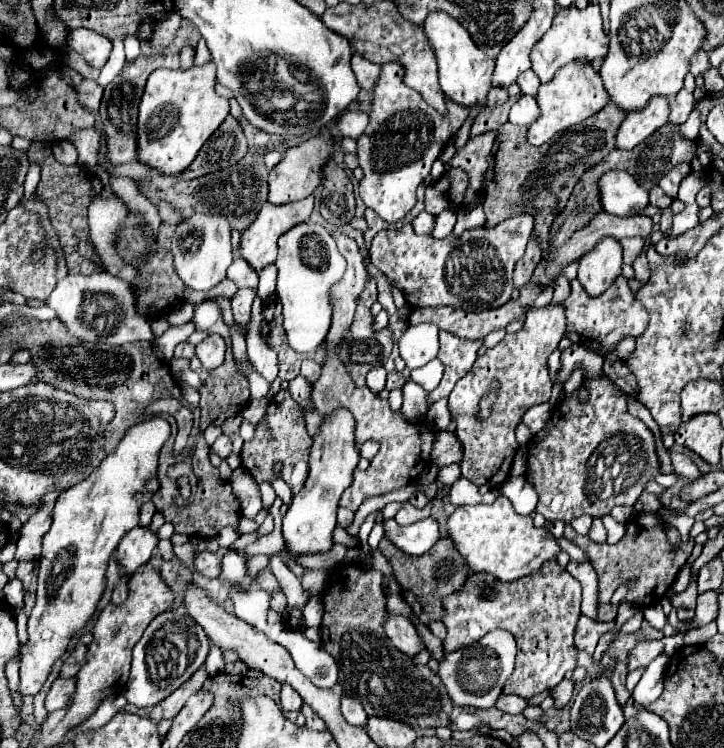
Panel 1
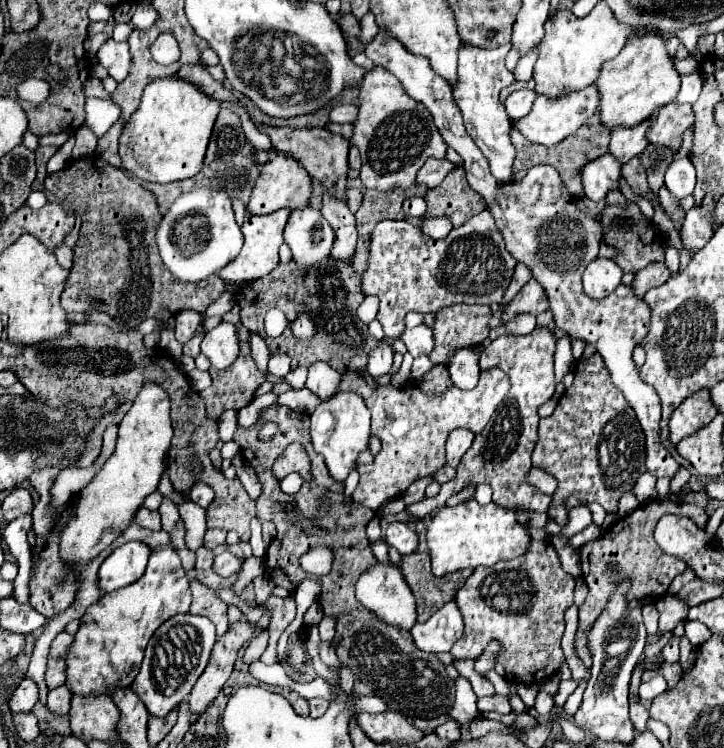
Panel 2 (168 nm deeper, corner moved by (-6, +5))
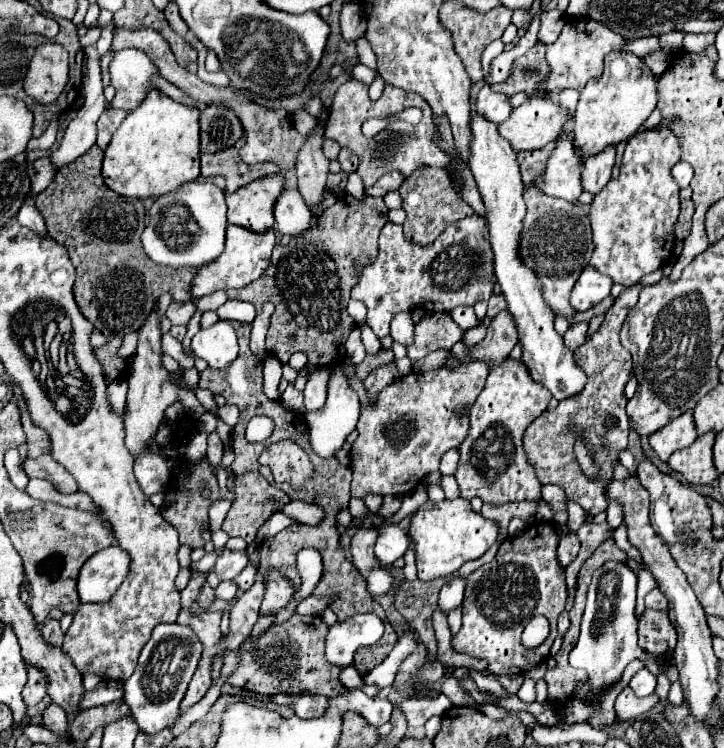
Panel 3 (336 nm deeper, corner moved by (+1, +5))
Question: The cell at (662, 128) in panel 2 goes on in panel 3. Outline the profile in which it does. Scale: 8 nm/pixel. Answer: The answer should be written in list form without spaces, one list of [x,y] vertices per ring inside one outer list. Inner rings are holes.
[[[666,123],[634,133],[626,141],[618,179],[610,179],[594,197],[588,217],[596,249],[590,265],[608,275],[614,283],[630,287],[644,275],[662,267],[672,255],[680,189],[672,181],[670,169],[680,161],[680,151],[680,137],[676,137]]]

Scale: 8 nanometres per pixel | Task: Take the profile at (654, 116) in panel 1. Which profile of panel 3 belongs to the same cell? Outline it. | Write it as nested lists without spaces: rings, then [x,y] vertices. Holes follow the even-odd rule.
[[[608,145],[606,149],[602,149],[602,153],[586,159],[584,173],[582,173],[584,191],[590,191],[590,193],[600,193],[602,191],[602,187],[612,177],[610,173],[612,173],[612,167],[614,167],[614,155],[616,155],[616,147]]]

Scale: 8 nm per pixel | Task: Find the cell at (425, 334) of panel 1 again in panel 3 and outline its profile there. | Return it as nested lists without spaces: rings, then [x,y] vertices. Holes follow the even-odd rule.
[[[398,313],[398,315],[392,319],[390,337],[392,337],[396,343],[402,343],[402,345],[406,345],[406,347],[414,343],[414,323],[412,323],[412,319],[410,319],[410,313]]]

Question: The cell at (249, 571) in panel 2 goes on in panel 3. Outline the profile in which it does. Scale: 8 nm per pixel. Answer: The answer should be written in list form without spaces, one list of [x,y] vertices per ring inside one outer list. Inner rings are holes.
[[[226,581],[226,583],[220,583],[218,589],[216,589],[216,597],[218,599],[232,599],[238,591],[238,585],[234,581]]]

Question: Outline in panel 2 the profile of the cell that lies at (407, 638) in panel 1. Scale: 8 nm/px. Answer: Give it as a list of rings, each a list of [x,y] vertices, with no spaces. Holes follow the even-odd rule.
[[[375,563],[371,569],[367,569],[359,581],[357,581],[357,601],[371,609],[377,617],[387,621],[389,625],[397,625],[403,629],[411,629],[415,625],[415,599],[413,593],[401,573],[401,569],[393,563]]]

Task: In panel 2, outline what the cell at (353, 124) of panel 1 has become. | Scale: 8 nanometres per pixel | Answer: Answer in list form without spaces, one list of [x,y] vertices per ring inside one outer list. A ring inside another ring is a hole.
[[[333,105],[331,113],[329,113],[329,119],[335,121],[335,123],[351,123],[355,121],[353,117],[357,117],[357,107],[355,105]]]

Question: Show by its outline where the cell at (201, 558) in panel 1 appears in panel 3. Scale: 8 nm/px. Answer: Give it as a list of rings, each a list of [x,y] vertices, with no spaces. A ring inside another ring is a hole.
[[[224,549],[214,565],[214,573],[220,577],[220,581],[234,579],[244,567],[248,565],[248,555],[244,551],[228,551]]]

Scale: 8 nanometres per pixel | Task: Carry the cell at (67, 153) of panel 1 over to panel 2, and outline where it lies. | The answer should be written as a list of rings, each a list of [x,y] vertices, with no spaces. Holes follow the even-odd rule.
[[[81,125],[79,129],[75,129],[75,147],[73,147],[73,157],[89,157],[95,153],[97,147],[97,137],[95,133],[91,133],[91,129],[87,129],[87,125]]]

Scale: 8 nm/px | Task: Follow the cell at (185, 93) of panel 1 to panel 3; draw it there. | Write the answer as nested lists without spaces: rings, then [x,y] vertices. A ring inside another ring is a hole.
[[[152,89],[116,129],[102,163],[106,185],[126,197],[160,197],[200,175],[200,111]]]

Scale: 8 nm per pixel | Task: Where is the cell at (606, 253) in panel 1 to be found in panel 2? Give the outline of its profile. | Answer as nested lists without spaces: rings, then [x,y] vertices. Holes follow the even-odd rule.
[[[597,257],[587,265],[583,273],[583,291],[591,299],[603,299],[619,287],[621,277],[623,277],[623,271],[615,261]]]

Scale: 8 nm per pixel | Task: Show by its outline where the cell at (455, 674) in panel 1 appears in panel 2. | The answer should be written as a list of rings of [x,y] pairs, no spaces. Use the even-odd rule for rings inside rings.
[[[493,641],[493,643],[487,647],[487,651],[475,661],[475,669],[477,669],[479,673],[485,673],[485,671],[489,671],[489,669],[495,667],[495,651],[497,651],[497,649],[499,649],[499,643]]]

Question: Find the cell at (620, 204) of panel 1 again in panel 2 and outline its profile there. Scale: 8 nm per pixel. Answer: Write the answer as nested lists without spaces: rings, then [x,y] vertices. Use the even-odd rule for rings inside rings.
[[[607,155],[589,161],[587,165],[583,165],[581,171],[583,197],[591,201],[603,201],[607,191],[619,185],[619,177],[621,177],[621,163],[615,161],[615,157]]]

